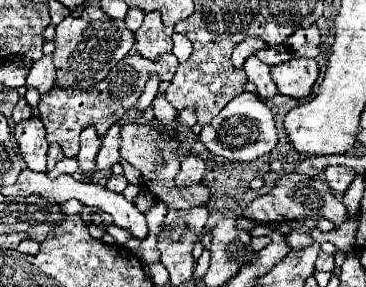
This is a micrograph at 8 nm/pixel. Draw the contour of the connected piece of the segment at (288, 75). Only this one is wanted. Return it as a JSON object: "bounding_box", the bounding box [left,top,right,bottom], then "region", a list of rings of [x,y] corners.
{"bounding_box":[272,59,320,99],"region":[[[292,59],[272,67],[272,79],[282,95],[304,99],[312,93],[312,87],[320,75],[316,59]]]}

